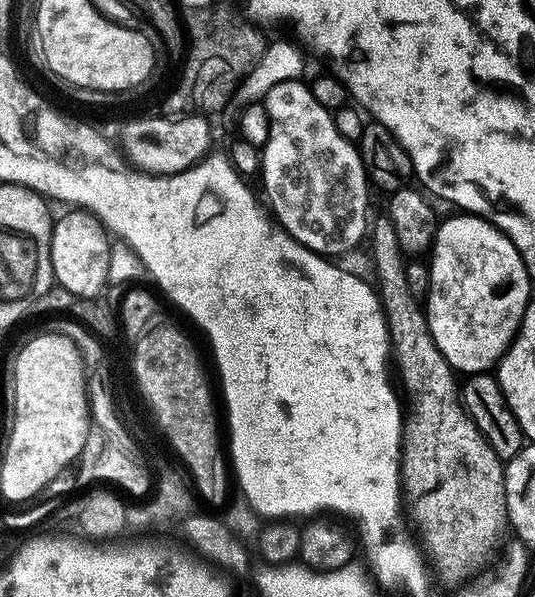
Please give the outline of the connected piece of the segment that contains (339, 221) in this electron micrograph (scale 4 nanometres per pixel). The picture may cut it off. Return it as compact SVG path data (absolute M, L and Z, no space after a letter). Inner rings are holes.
M300 78L275 85L267 93L263 106L269 114L269 136L260 152L261 183L265 186L268 210L292 239L319 255L338 257L355 250L364 241L369 227L371 180L366 160L361 160L360 153L353 148L354 140L339 133L331 112L315 101L312 86Z

